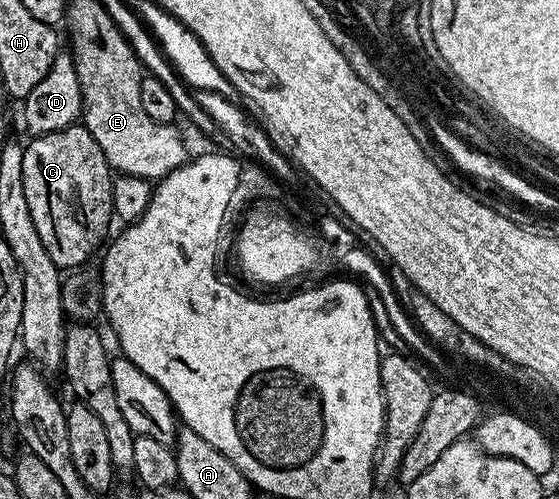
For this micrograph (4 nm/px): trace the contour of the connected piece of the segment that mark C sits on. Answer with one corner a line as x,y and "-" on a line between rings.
85,126
65,127
56,133
39,135
25,144
24,153
24,198
28,200
28,213
32,213
32,222
36,225
36,233
40,233
40,241
44,241
44,249
48,249
48,257
60,269
78,269
90,259
90,254
103,246
102,238
110,227
110,219
114,215
112,205
112,168
106,164
100,145
88,133

